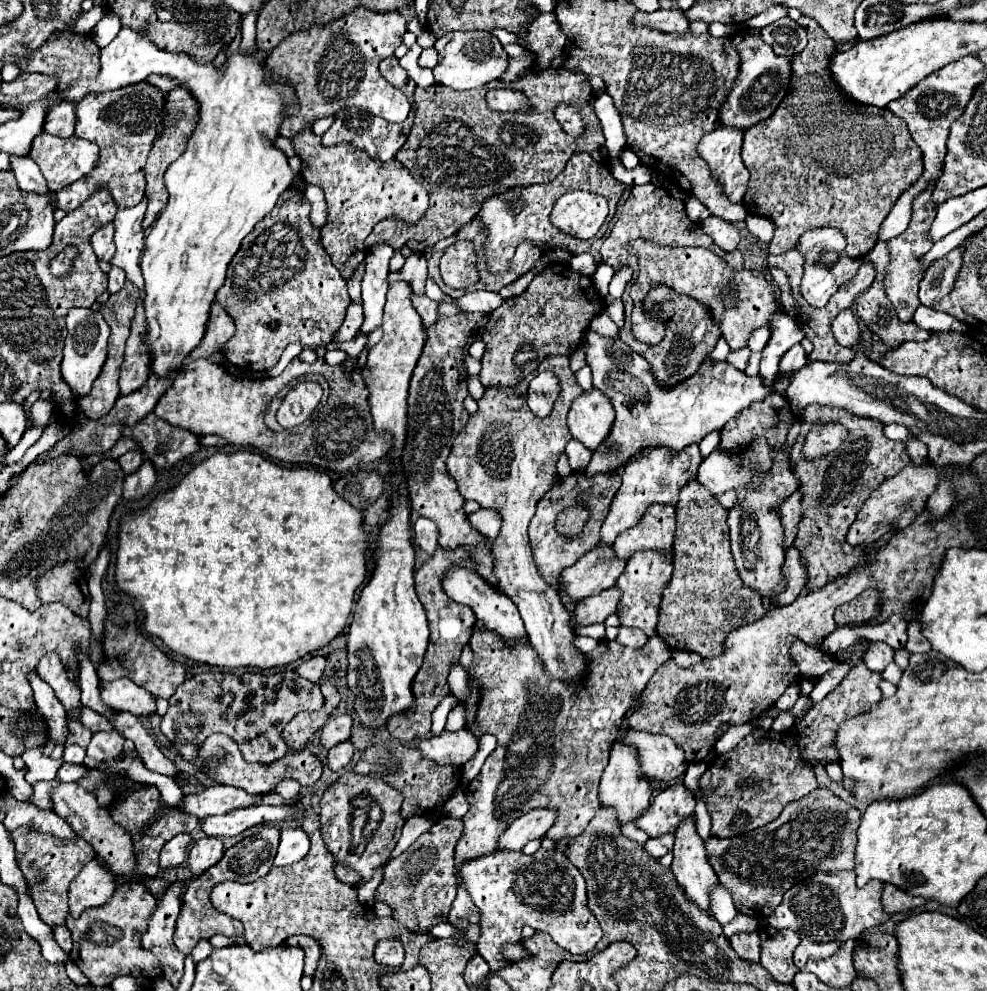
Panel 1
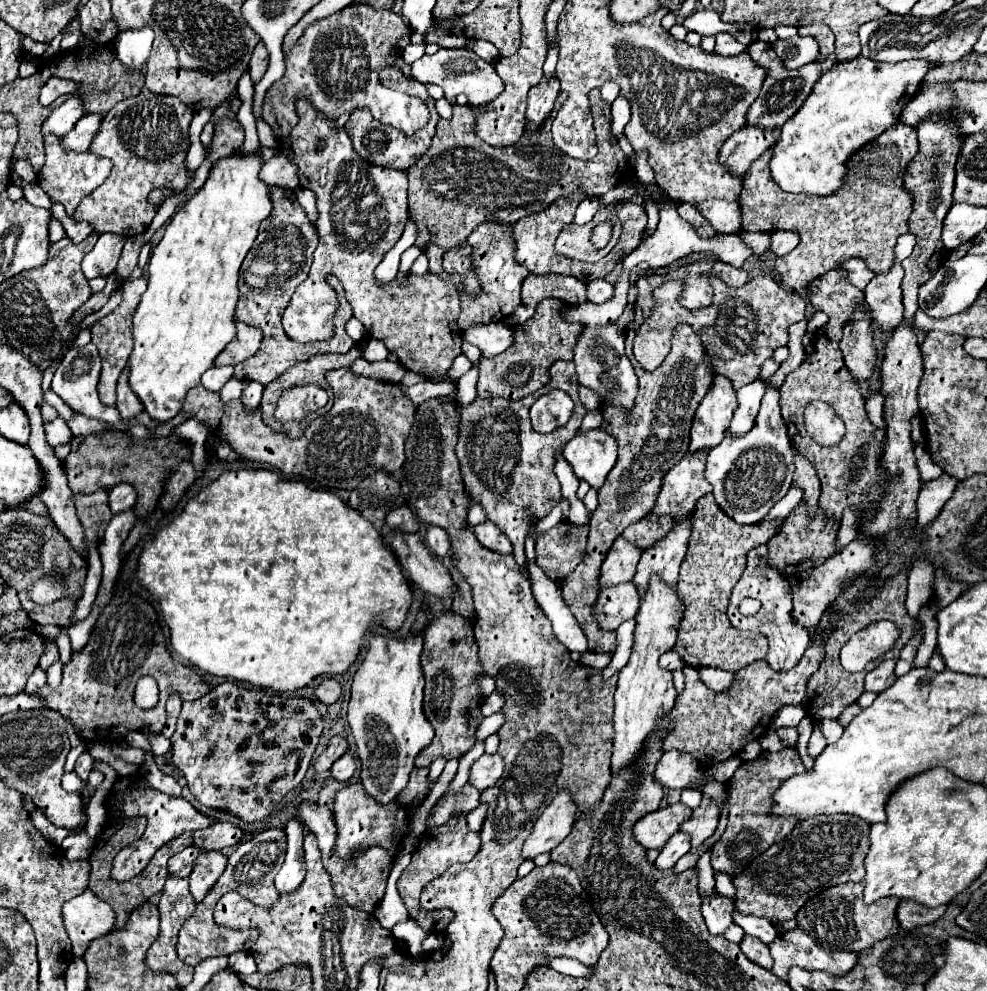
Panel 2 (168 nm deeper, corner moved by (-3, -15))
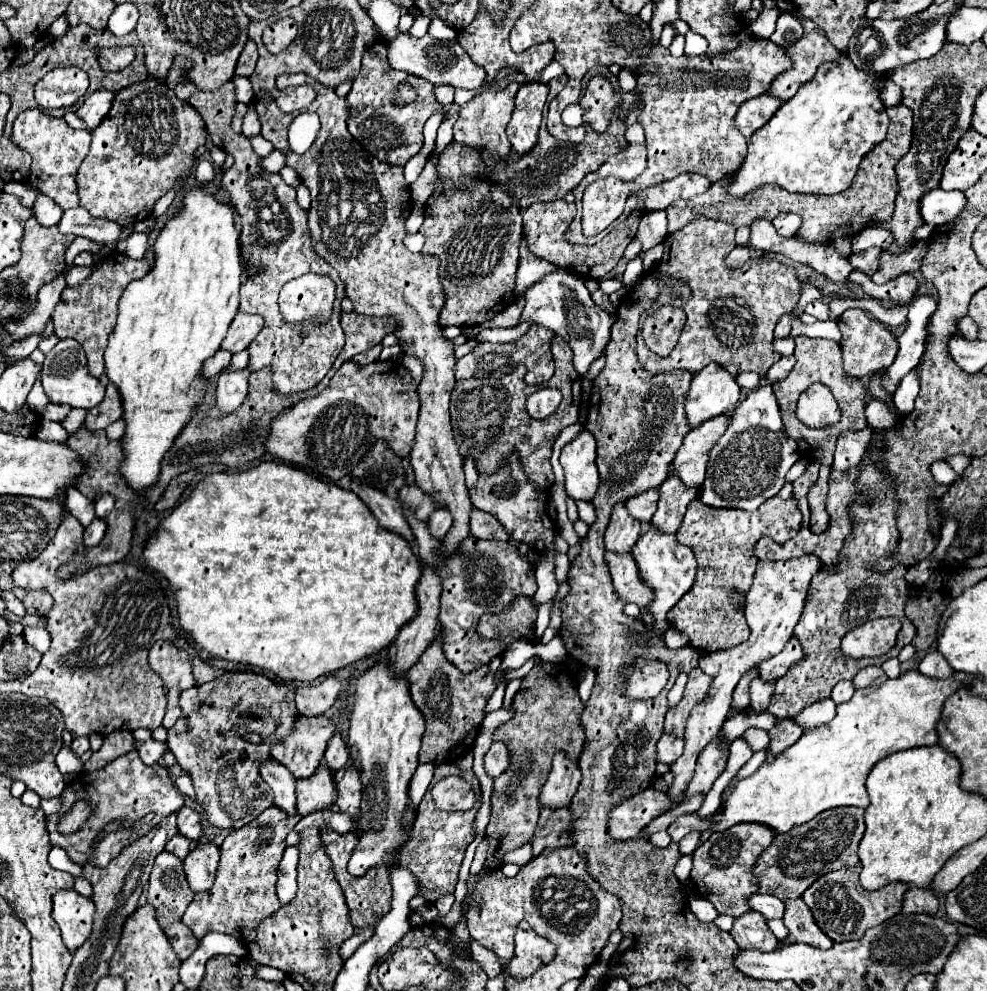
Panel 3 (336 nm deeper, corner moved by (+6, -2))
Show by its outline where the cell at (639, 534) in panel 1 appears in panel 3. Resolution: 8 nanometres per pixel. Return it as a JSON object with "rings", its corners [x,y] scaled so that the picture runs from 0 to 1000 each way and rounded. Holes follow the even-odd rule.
{"rings":[[[660,493],[660,495],[653,495],[651,499],[645,499],[643,504],[635,504],[633,512],[635,512],[635,516],[639,518],[641,524],[647,524],[649,528],[656,528],[664,518],[666,504],[668,504],[666,493]]]}

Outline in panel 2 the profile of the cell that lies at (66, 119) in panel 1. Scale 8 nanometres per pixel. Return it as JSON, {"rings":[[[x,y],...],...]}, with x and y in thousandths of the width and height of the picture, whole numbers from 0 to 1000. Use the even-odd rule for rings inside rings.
{"rings":[[[87,115],[83,117],[77,127],[63,139],[63,147],[67,151],[77,151],[77,153],[87,153],[97,137],[97,133],[101,131],[101,121],[105,119],[105,115]]]}

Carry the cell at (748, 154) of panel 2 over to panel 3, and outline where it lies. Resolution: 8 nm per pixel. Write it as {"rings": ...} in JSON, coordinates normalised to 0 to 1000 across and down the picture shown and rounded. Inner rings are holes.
{"rings":[[[769,96],[753,104],[745,116],[745,128],[755,136],[761,138],[767,130],[771,130],[791,108],[791,102],[779,96]]]}

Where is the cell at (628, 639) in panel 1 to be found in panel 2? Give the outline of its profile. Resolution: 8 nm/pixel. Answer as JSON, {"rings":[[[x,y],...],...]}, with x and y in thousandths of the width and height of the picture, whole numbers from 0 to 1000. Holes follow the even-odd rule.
{"rings":[[[683,656],[675,658],[671,664],[669,664],[669,672],[671,674],[677,674],[677,676],[691,676],[693,674],[693,668],[685,662]]]}

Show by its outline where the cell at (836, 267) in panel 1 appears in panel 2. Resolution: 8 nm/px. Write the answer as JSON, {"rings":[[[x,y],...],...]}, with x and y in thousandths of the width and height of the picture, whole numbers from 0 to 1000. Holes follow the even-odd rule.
{"rings":[[[863,260],[863,262],[855,264],[853,268],[855,268],[857,274],[859,274],[859,283],[861,283],[867,291],[871,291],[871,293],[875,293],[877,287],[879,287],[879,285],[883,283],[883,279],[886,279],[886,274],[883,274],[871,260]]]}

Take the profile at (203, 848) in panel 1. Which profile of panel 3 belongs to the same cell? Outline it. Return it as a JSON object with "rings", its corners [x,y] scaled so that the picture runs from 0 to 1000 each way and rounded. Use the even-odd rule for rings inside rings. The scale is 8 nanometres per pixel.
{"rings":[[[218,851],[200,853],[185,871],[194,899],[196,901],[210,899],[218,887],[218,879],[222,871],[222,855]]]}

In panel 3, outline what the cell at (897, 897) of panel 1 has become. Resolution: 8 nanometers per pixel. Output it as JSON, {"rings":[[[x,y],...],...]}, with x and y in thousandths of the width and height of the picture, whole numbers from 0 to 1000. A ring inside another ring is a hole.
{"rings":[[[921,895],[917,905],[915,905],[915,915],[913,921],[939,921],[947,923],[951,915],[951,909],[947,905],[945,897],[931,897],[931,895]]]}

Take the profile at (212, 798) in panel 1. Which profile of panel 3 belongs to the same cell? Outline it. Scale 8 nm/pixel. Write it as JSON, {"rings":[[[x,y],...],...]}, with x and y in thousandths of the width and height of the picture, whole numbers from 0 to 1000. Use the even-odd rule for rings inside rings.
{"rings":[[[131,758],[123,764],[119,764],[117,768],[112,768],[110,772],[106,772],[104,776],[100,778],[94,778],[94,780],[88,780],[88,782],[80,782],[78,786],[72,788],[72,792],[62,800],[62,806],[64,806],[64,816],[62,820],[58,822],[48,822],[48,839],[52,843],[52,851],[54,853],[60,853],[68,859],[68,863],[84,873],[88,869],[88,863],[90,867],[98,873],[98,875],[108,875],[127,855],[131,855],[131,851],[139,849],[141,845],[149,843],[149,839],[153,839],[157,832],[161,832],[169,822],[173,820],[179,820],[183,814],[185,814],[185,802],[181,800],[181,796],[175,792],[171,780],[167,774],[163,772],[147,772],[141,762],[137,762],[137,758]],[[78,808],[88,808],[90,814],[92,814],[92,822],[90,826],[84,830],[84,835],[76,841],[70,841],[70,843],[64,843],[58,839],[58,832],[60,832],[60,826],[72,818],[72,814],[78,810]],[[151,822],[151,828],[147,830],[141,830],[145,824]],[[110,828],[129,828],[129,830],[135,830],[135,835],[131,837],[125,837],[125,839],[119,839],[119,841],[110,841],[106,843],[98,853],[96,853],[96,847],[98,847],[98,841],[102,839],[104,832],[108,832]]]}

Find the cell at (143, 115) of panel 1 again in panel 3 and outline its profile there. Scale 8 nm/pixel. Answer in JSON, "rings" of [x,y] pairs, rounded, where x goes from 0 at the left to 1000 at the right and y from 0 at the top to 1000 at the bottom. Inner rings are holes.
{"rings":[[[147,80],[135,84],[117,94],[112,112],[108,118],[92,132],[92,152],[88,162],[82,164],[78,175],[78,195],[80,207],[96,219],[104,219],[121,225],[123,229],[135,229],[137,225],[149,221],[157,203],[175,191],[181,179],[189,181],[198,166],[198,152],[208,146],[210,134],[204,116],[183,102],[177,92],[159,80]]]}

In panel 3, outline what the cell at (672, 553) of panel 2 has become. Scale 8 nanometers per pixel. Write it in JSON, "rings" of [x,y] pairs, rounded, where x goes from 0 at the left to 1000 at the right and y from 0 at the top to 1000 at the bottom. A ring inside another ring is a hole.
{"rings":[[[680,477],[668,491],[668,510],[662,524],[653,530],[653,534],[666,534],[672,538],[686,538],[696,514],[696,508],[708,499],[706,493],[698,493]]]}

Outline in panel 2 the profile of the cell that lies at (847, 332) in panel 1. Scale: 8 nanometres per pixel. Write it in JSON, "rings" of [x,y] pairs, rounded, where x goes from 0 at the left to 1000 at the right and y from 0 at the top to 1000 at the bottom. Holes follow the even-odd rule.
{"rings":[[[861,323],[855,329],[855,339],[851,351],[855,355],[855,365],[859,375],[867,385],[877,385],[888,373],[890,353],[886,349],[886,333],[881,323]]]}

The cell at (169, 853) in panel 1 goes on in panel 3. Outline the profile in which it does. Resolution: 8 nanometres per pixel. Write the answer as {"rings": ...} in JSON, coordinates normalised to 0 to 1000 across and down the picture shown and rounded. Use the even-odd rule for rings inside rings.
{"rings":[[[177,843],[173,849],[169,849],[167,859],[177,861],[181,867],[187,867],[189,861],[194,859],[194,849],[189,845],[185,845],[185,843]]]}

